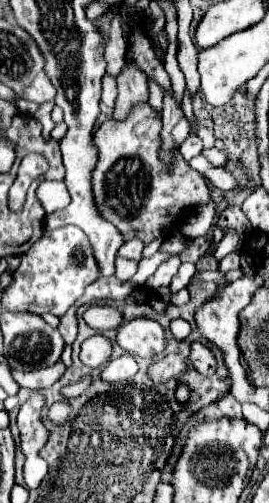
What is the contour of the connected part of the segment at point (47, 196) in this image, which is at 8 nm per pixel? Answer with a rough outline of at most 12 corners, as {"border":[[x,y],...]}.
{"border":[[41,182],[37,196],[47,214],[69,204],[63,182]]}

